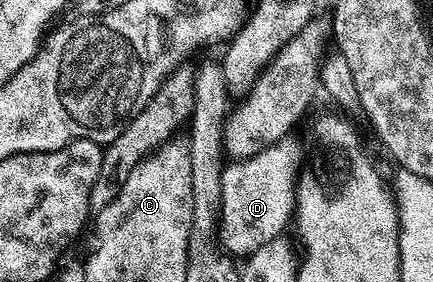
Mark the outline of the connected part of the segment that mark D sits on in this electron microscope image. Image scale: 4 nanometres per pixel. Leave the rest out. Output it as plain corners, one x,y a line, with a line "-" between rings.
291,135
261,149
256,155
234,159
227,164
222,182
222,220
220,240
227,253
245,259
264,243
283,236
286,224
291,224
296,213
298,181
304,168
302,145

